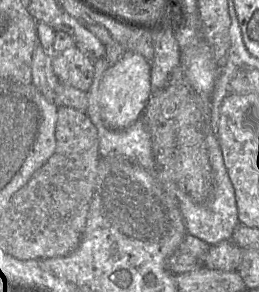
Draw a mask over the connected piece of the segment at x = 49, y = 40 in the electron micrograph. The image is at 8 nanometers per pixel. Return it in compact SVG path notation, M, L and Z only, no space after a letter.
M38 24L38 37L44 50L52 57L56 76L64 84L87 91L94 76L94 64L74 46L73 39L46 24Z

